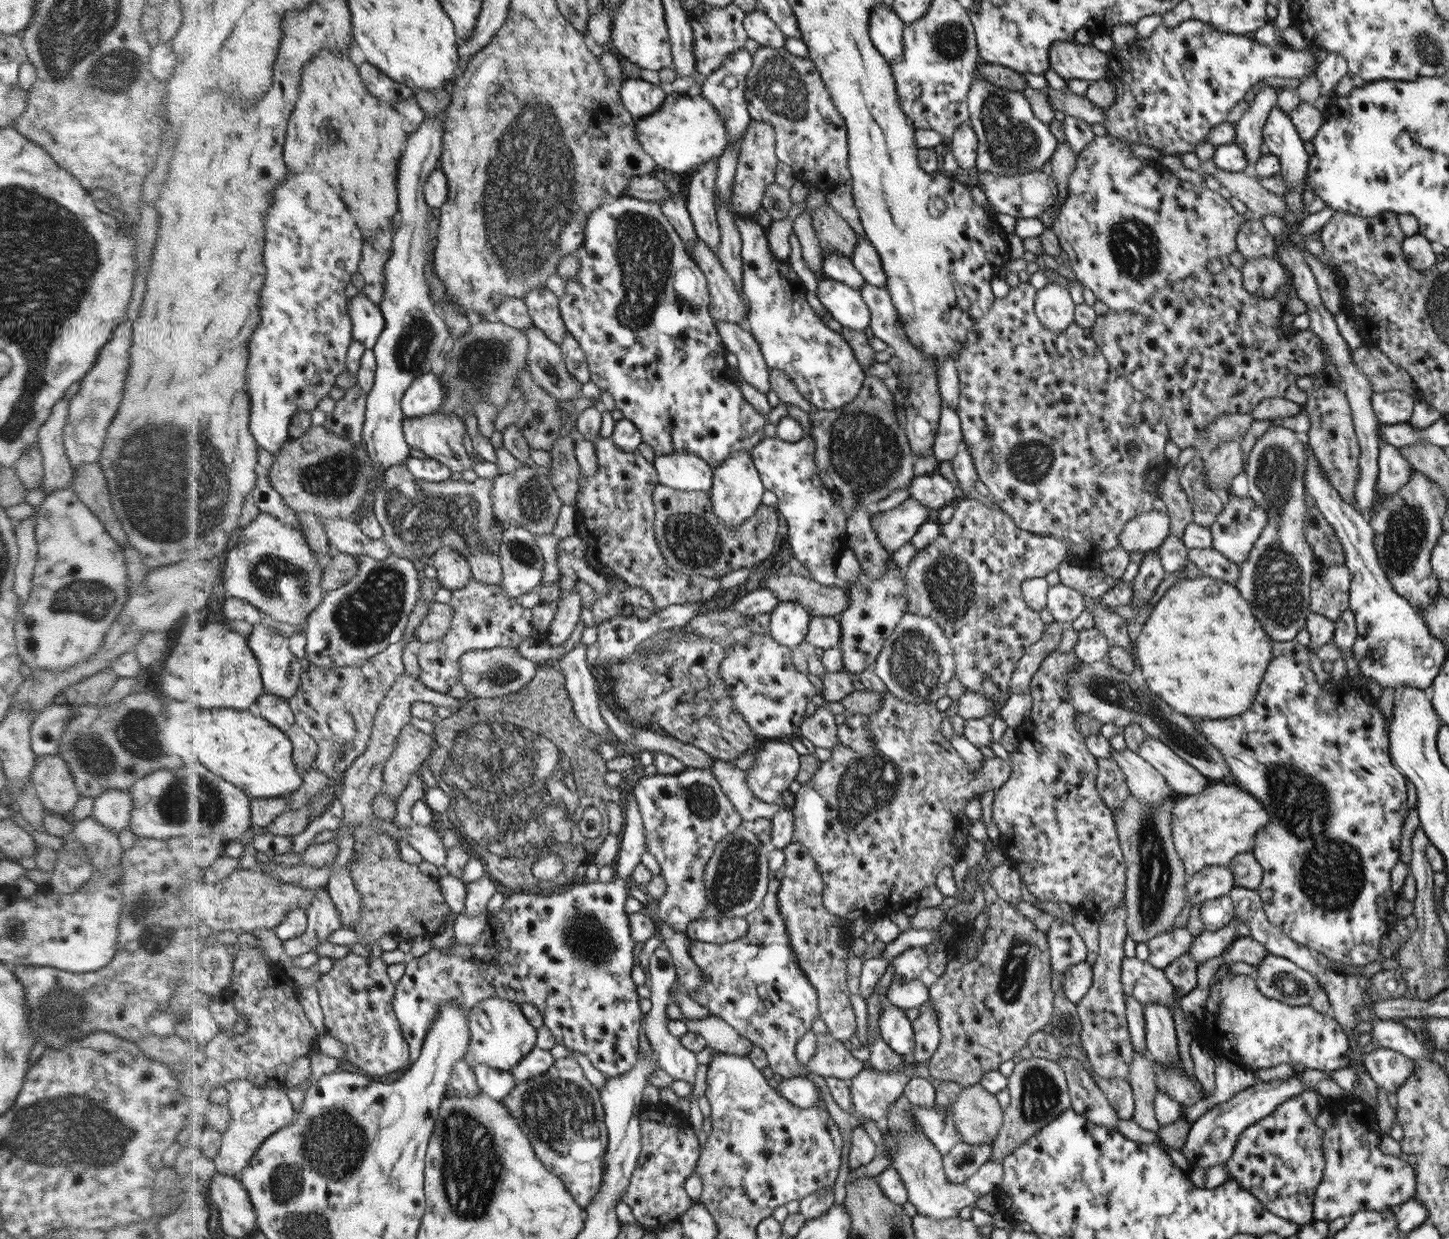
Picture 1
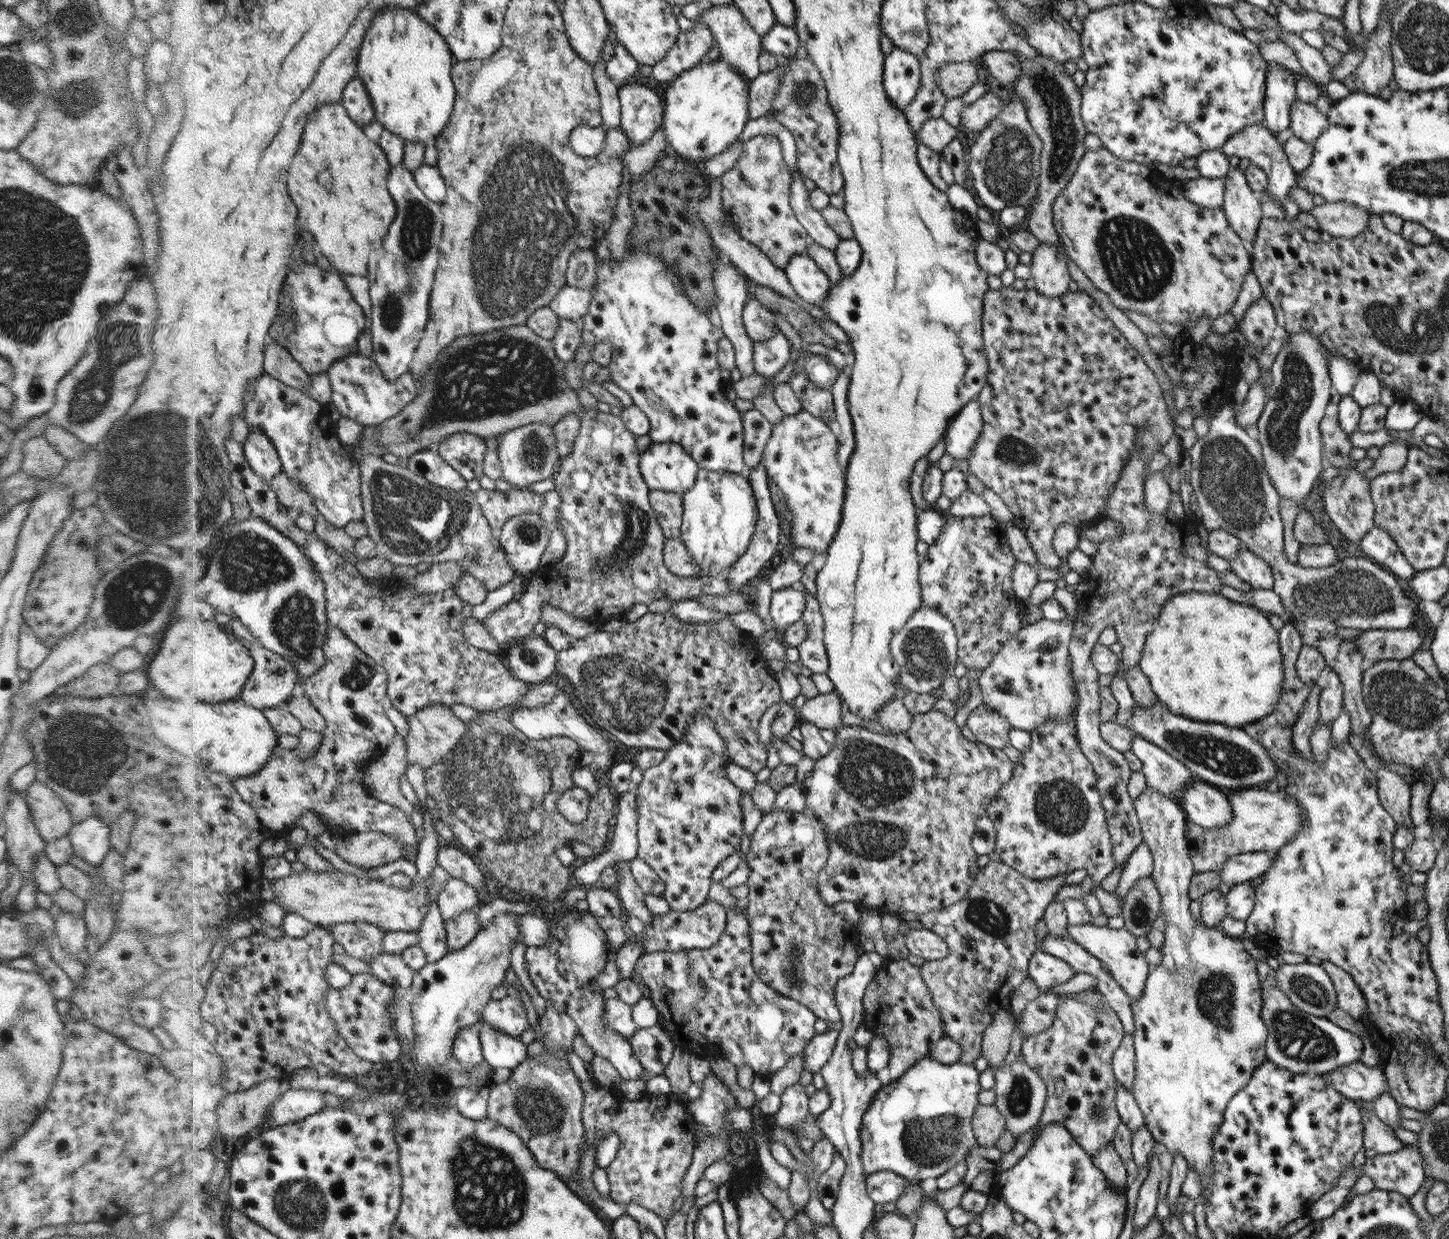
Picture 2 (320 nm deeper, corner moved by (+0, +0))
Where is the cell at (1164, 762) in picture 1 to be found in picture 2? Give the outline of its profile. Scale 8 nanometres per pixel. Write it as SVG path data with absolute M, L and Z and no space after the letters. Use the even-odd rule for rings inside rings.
M1200 779L1193 780L1179 799L1186 820L1202 828L1220 828L1229 824L1235 816L1226 794L1217 787Z

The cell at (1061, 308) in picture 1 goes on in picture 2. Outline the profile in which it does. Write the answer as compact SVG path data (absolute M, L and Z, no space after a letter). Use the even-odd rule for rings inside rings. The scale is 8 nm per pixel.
M1040 243L1032 253L1031 278L1035 280L1036 290L1048 298L1059 297L1068 290L1070 274L1064 253L1056 245Z

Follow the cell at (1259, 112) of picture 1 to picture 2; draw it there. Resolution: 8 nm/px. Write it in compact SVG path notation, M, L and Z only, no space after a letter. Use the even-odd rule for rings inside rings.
M1236 161L1226 176L1225 197L1221 207L1230 225L1244 242L1255 243L1262 220L1261 203L1258 195L1248 186L1246 174L1238 169Z

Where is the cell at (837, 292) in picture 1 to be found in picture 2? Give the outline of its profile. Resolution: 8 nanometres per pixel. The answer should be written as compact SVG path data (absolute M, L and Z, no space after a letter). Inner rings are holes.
M808 254L790 257L783 271L793 290L806 304L820 306L827 299L832 283L826 272Z

